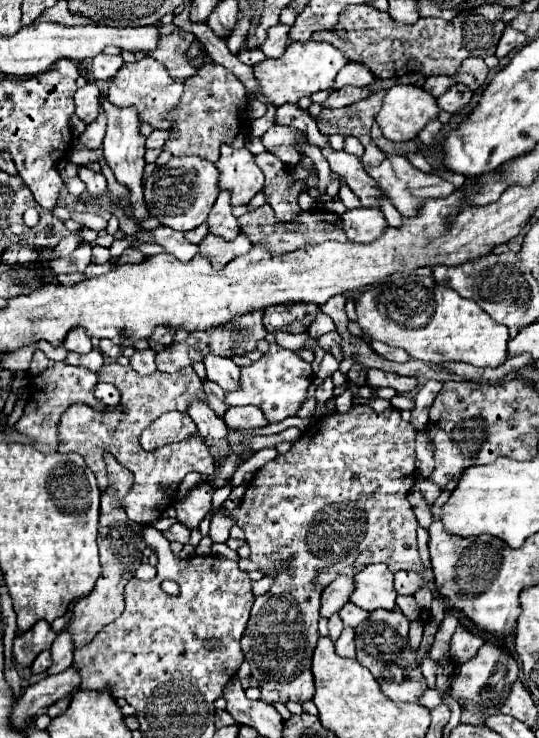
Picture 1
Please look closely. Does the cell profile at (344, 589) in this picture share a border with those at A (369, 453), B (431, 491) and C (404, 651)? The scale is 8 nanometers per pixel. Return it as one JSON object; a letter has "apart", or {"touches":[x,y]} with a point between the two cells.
{"A":{"touches":[326,586]},"B":"apart","C":"apart"}

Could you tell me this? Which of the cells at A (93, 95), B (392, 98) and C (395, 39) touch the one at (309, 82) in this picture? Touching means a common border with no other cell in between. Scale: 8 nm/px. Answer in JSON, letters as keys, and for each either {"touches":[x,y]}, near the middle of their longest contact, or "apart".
{"A":"apart","B":"apart","C":{"touches":[333,45]}}

